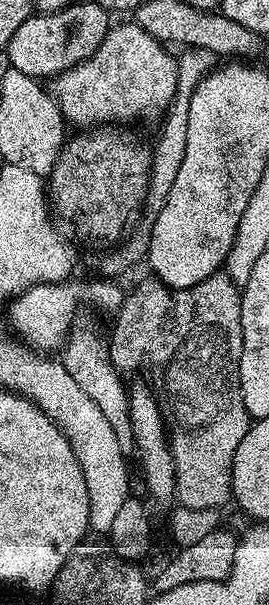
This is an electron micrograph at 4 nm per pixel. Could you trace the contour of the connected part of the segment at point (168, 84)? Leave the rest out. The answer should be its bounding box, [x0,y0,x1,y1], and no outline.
[50,22,180,130]

